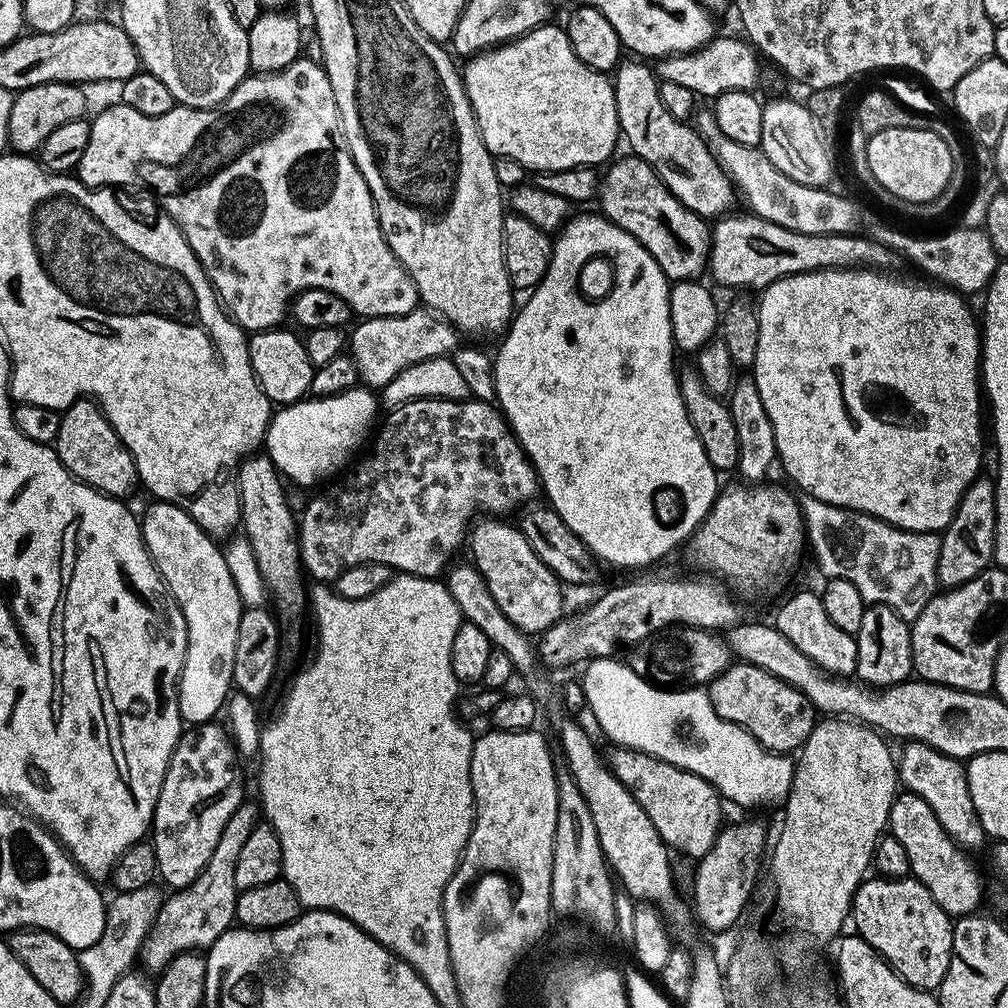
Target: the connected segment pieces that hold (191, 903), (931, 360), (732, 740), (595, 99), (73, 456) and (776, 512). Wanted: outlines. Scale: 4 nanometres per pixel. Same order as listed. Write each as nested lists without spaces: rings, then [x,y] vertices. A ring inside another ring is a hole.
[[[241,803],[230,816],[230,821],[226,822],[222,837],[218,838],[218,845],[214,846],[214,854],[210,854],[210,862],[206,862],[202,874],[198,874],[198,878],[194,878],[190,886],[175,889],[171,893],[172,897],[169,895],[160,905],[156,921],[153,922],[138,957],[139,963],[144,963],[149,968],[144,967],[149,973],[163,972],[184,952],[211,948],[214,941],[222,938],[222,934],[237,923],[238,889],[234,882],[234,874],[238,867],[238,853],[250,838],[251,831],[256,828],[260,816],[257,805],[248,803]]]
[[[831,268],[821,272],[803,272],[797,276],[787,276],[778,282],[774,282],[759,293],[760,306],[758,305],[758,352],[754,365],[754,379],[757,384],[758,394],[761,395],[762,405],[766,414],[769,415],[770,425],[774,428],[774,438],[777,442],[777,454],[779,467],[784,467],[784,472],[797,484],[801,493],[818,498],[827,504],[833,504],[839,508],[849,508],[855,512],[865,512],[874,518],[884,520],[896,528],[901,528],[907,532],[926,532],[929,534],[943,533],[948,527],[948,523],[954,518],[954,514],[960,505],[960,499],[966,494],[968,487],[974,483],[981,475],[980,469],[980,447],[984,440],[980,437],[980,396],[982,400],[982,328],[972,317],[972,312],[968,309],[969,302],[959,292],[950,287],[933,286],[931,283],[911,284],[908,280],[895,280],[892,274],[884,270],[873,270],[871,268]]]
[[[593,659],[582,677],[587,711],[592,711],[597,726],[613,740],[611,742],[613,745],[645,752],[662,762],[670,762],[690,774],[698,774],[706,778],[706,782],[713,784],[727,803],[729,800],[740,808],[756,808],[759,804],[779,805],[787,799],[795,776],[794,760],[791,755],[769,752],[745,728],[723,720],[714,710],[707,691],[696,686],[689,686],[685,692],[667,692],[664,688],[655,688],[654,685],[647,684],[643,680],[645,677],[625,661],[623,664],[616,659]]]
[[[545,22],[539,28],[530,30],[525,36],[518,36],[515,40],[499,45],[491,50],[485,50],[469,59],[468,65],[463,65],[462,75],[464,89],[470,98],[470,106],[476,115],[476,125],[480,131],[482,142],[492,153],[493,157],[512,161],[516,165],[531,170],[533,173],[557,172],[558,170],[570,170],[571,168],[586,168],[589,166],[607,165],[613,159],[612,151],[616,148],[616,139],[621,139],[621,128],[618,118],[618,110],[615,106],[615,90],[613,81],[603,72],[596,72],[590,66],[586,66],[574,54],[574,50],[568,41],[567,31],[563,27],[555,28],[552,22]]]
[[[91,398],[75,400],[69,408],[63,409],[54,447],[66,471],[102,494],[128,498],[138,488],[136,463],[130,450],[118,438],[100,405]]]
[[[771,482],[757,483],[744,488],[728,488],[719,493],[708,517],[692,533],[692,560],[700,567],[699,571],[719,578],[729,589],[741,592],[744,596],[760,596],[783,586],[783,580],[800,564],[800,555],[806,552],[806,531],[804,514],[800,501],[784,488]]]

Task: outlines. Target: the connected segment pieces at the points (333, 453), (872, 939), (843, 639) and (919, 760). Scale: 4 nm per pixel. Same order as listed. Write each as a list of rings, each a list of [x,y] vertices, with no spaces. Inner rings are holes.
[[[364,386],[351,388],[338,396],[301,398],[295,402],[285,403],[283,405],[285,408],[281,412],[279,409],[268,424],[266,455],[272,459],[281,477],[287,478],[289,481],[292,479],[296,484],[316,484],[319,480],[334,475],[339,468],[347,469],[349,467],[349,465],[347,466],[348,459],[363,446],[364,439],[366,439],[366,444],[377,423],[376,404],[378,408],[377,393]]]
[[[873,878],[865,879],[859,890],[852,896],[851,923],[856,923],[855,935],[862,937],[884,961],[910,986],[925,990],[939,989],[942,978],[952,957],[953,917],[934,902],[934,894],[926,890],[915,878]]]
[[[815,591],[800,592],[797,596],[790,597],[781,606],[776,620],[774,619],[774,627],[782,634],[786,634],[786,638],[790,638],[790,642],[794,642],[794,646],[798,646],[798,650],[802,650],[806,658],[810,658],[810,662],[817,664],[829,676],[837,678],[856,676],[856,637],[846,634],[846,630],[838,630],[838,626],[830,622]]]
[[[908,742],[903,745],[904,753],[898,756],[898,780],[907,791],[918,794],[918,798],[922,798],[922,802],[926,802],[926,806],[930,806],[930,810],[934,810],[934,818],[938,818],[938,822],[942,822],[942,830],[946,830],[946,834],[959,844],[965,850],[973,850],[972,848],[980,848],[986,841],[986,833],[982,822],[978,818],[978,814],[974,810],[974,798],[970,798],[970,786],[968,785],[968,774],[965,765],[959,760],[943,756],[938,750],[934,750],[925,744]]]

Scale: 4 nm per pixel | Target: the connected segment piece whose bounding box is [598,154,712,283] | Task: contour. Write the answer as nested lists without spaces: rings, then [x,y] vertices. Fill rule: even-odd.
[[[628,154],[626,158],[615,159],[608,167],[605,176],[603,173],[598,188],[598,205],[601,213],[607,217],[612,224],[630,233],[644,249],[659,264],[665,277],[670,282],[680,283],[684,280],[699,279],[708,267],[709,250],[712,246],[711,227],[709,223],[683,206],[676,197],[664,185],[657,176],[657,172],[640,157]]]

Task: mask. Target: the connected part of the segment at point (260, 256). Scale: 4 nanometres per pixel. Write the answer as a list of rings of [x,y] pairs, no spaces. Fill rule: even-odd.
[[[297,58],[288,68],[281,72],[261,72],[249,74],[215,108],[185,108],[177,106],[170,114],[162,114],[162,118],[146,118],[146,114],[138,114],[138,110],[130,110],[126,105],[117,103],[116,108],[108,108],[100,112],[96,120],[91,121],[90,142],[80,159],[78,179],[87,188],[106,188],[116,184],[141,184],[144,188],[156,192],[163,211],[171,216],[172,221],[180,227],[188,240],[188,245],[200,259],[204,272],[212,287],[216,289],[221,304],[229,316],[244,329],[245,333],[255,334],[276,330],[290,312],[292,299],[307,288],[321,288],[338,294],[352,309],[357,317],[369,316],[401,316],[410,314],[418,306],[418,297],[414,282],[409,278],[407,270],[398,262],[396,255],[390,250],[386,238],[380,229],[376,207],[372,201],[370,190],[366,186],[366,178],[354,166],[354,158],[344,141],[340,129],[338,106],[334,102],[334,90],[330,90],[330,78],[323,67],[315,59]]]

